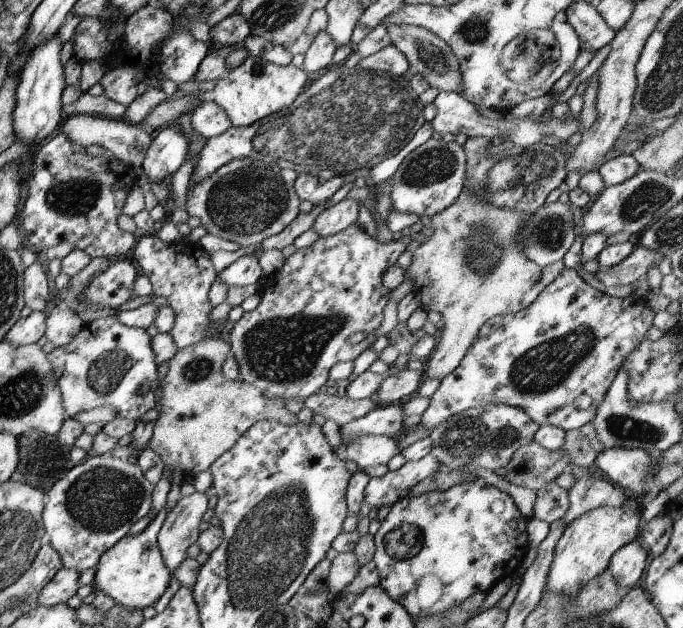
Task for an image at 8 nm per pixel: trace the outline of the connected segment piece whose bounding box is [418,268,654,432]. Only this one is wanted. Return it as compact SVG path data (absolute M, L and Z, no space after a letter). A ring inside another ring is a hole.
M564 268L551 283L539 292L535 300L529 303L529 306L526 306L523 310L518 310L515 314L495 315L481 325L481 328L479 328L477 334L475 334L475 338L473 338L473 342L471 342L471 346L467 348L465 356L461 358L455 370L447 374L443 380L440 380L439 386L437 386L435 392L430 396L427 408L420 415L418 426L430 432L437 424L441 424L443 420L447 420L447 418L453 416L453 414L459 414L459 412L463 412L469 408L481 408L481 406L487 406L489 404L503 404L521 408L521 410L526 412L527 416L539 426L554 426L563 431L579 428L593 420L595 410L597 410L599 404L603 402L605 393L611 381L615 378L615 374L617 374L620 369L621 364L623 364L623 360L629 356L631 350L635 350L637 344L641 344L641 342L645 340L643 336L645 336L645 332L651 328L653 316L653 310L646 306L644 299L634 299L631 296L624 298L608 296L585 283L583 279L577 275L574 268Z

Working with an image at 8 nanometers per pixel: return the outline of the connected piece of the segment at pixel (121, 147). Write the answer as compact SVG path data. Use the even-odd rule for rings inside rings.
M75 115L67 117L67 120L59 125L59 132L65 134L71 142L79 146L88 147L97 145L109 152L110 156L119 159L138 171L142 166L144 154L149 148L151 135L144 131L140 125L134 125L124 119L110 119L91 115Z

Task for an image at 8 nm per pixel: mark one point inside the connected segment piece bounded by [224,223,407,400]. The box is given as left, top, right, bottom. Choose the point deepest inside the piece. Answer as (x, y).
(323, 293)

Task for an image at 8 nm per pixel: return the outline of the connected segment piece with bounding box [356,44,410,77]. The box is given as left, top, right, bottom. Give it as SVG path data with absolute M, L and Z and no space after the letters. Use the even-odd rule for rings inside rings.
M391 44L381 48L375 54L362 57L356 67L361 70L373 70L373 72L383 72L399 77L403 77L410 69L405 56Z

